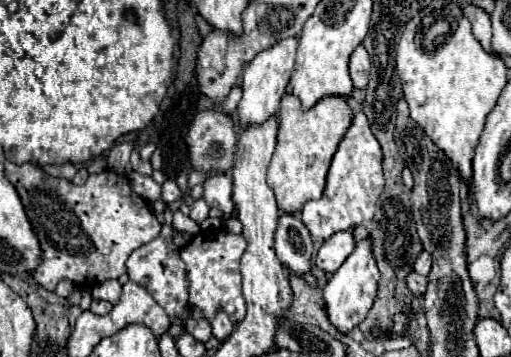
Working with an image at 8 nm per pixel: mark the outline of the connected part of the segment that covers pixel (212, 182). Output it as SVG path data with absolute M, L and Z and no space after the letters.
M214 174L214 176L206 178L204 200L208 202L208 206L220 206L222 220L232 218L232 214L234 214L234 202L232 202L230 194L232 194L230 174Z

